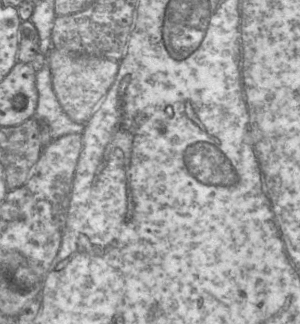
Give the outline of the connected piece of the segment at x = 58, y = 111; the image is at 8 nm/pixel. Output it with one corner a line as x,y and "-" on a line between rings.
48,54
45,56
45,64
36,73
38,102
34,117
48,124
52,140
59,139
67,134
82,134
85,124
78,124
72,121
56,97
52,86
52,74
48,62

